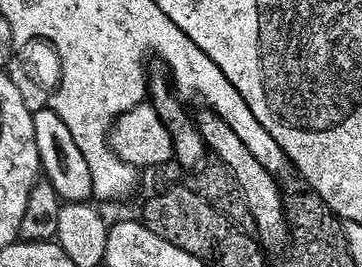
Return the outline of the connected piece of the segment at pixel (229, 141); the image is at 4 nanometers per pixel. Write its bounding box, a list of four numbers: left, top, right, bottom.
[196,110,290,248]

